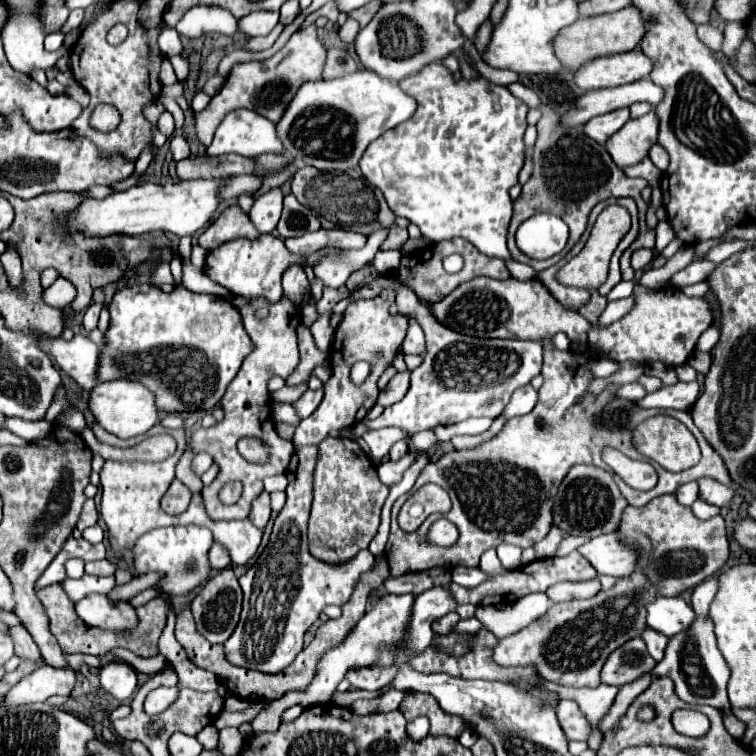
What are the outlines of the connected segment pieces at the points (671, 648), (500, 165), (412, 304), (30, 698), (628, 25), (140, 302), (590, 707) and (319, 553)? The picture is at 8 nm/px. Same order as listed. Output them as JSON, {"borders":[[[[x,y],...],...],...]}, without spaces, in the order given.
{"borders":[[[[696,614],[690,630],[676,634],[668,640],[666,658],[658,662],[652,670],[656,676],[670,676],[676,684],[676,696],[688,704],[708,704],[718,710],[728,710],[728,694],[726,684],[730,680],[730,668],[716,646],[714,624],[710,622],[710,614]]],[[[432,62],[418,74],[404,78],[400,88],[418,100],[418,110],[410,120],[384,132],[366,148],[360,160],[364,178],[380,188],[390,210],[416,224],[426,240],[436,244],[462,236],[482,254],[510,262],[506,232],[512,218],[512,200],[508,192],[518,184],[518,172],[526,156],[524,130],[528,108],[506,86],[492,84],[480,74],[472,80],[454,80],[454,74],[442,62]]],[[[380,274],[374,282],[362,286],[344,298],[344,304],[350,304],[358,298],[376,298],[382,290],[394,290],[396,302],[402,314],[414,314],[426,334],[426,356],[424,362],[412,372],[410,390],[406,396],[386,408],[380,418],[364,420],[368,428],[384,428],[398,426],[416,434],[420,430],[434,428],[438,424],[456,424],[466,418],[498,418],[510,396],[516,388],[530,384],[534,376],[538,376],[538,366],[542,366],[542,346],[534,340],[480,340],[460,332],[452,332],[430,314],[428,306],[420,304],[414,290],[410,286],[402,286],[402,282],[392,276]]],[[[42,666],[22,678],[6,696],[4,706],[20,706],[46,702],[50,696],[70,696],[76,684],[76,676],[72,670],[58,670],[52,666]]],[[[634,6],[610,12],[610,14],[600,14],[600,16],[590,16],[590,18],[580,18],[572,26],[564,28],[558,38],[554,40],[556,56],[562,60],[562,64],[568,70],[578,70],[584,62],[590,62],[598,56],[610,56],[618,52],[630,52],[640,46],[640,40],[644,38],[648,30],[648,20],[642,16],[642,12]]],[[[134,284],[116,292],[110,306],[110,328],[106,332],[108,346],[102,350],[98,380],[128,378],[142,382],[156,394],[158,408],[164,412],[212,410],[224,396],[228,384],[238,374],[242,360],[250,354],[250,338],[242,326],[238,308],[214,294],[196,294],[184,286],[174,286],[170,294],[150,284]]],[[[542,680],[540,682],[546,690],[562,696],[562,698],[570,698],[570,700],[576,700],[580,710],[586,714],[586,718],[592,722],[594,726],[594,732],[588,740],[588,748],[598,752],[600,750],[600,732],[598,732],[598,722],[600,718],[610,710],[612,702],[614,702],[614,696],[616,696],[616,686],[608,686],[608,684],[600,684],[596,688],[566,688],[566,686],[560,686],[560,684],[554,684],[554,682],[548,682],[548,680]]],[[[326,438],[318,446],[314,470],[314,502],[308,522],[308,550],[326,564],[352,560],[378,532],[380,510],[386,500],[386,486],[378,480],[376,466],[354,440]]]]}

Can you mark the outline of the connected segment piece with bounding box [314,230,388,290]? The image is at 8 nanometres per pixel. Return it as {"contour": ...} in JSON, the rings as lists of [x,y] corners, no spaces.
{"contour":[[[380,230],[372,236],[368,236],[368,244],[362,250],[338,250],[326,256],[320,256],[320,260],[314,264],[314,274],[324,280],[330,288],[342,288],[352,272],[366,266],[374,254],[378,252],[380,244],[388,236],[388,230]]]}

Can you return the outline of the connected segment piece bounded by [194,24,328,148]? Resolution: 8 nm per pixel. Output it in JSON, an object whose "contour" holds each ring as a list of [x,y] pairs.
{"contour":[[[310,24],[306,28],[300,28],[290,36],[290,40],[284,44],[282,50],[278,50],[272,58],[262,62],[246,62],[236,64],[220,88],[220,92],[210,100],[206,110],[194,114],[194,132],[202,146],[208,148],[210,140],[214,138],[214,130],[220,126],[222,118],[238,108],[254,110],[262,116],[266,116],[272,122],[278,122],[286,110],[286,104],[294,98],[298,88],[308,80],[320,80],[322,70],[326,64],[326,46],[320,42],[316,34],[316,24]]]}

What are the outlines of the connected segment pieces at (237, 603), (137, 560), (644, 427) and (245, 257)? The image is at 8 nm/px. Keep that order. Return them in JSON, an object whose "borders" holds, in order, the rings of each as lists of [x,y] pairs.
{"borders":[[[[226,568],[222,572],[218,572],[216,576],[212,576],[204,588],[200,590],[200,594],[192,600],[192,614],[196,620],[196,630],[208,640],[208,642],[226,642],[230,638],[230,634],[234,632],[238,618],[240,618],[240,608],[242,608],[242,590],[238,586],[238,578],[236,574]]],[[[168,526],[168,528],[158,528],[148,534],[144,534],[136,546],[134,546],[134,568],[138,574],[146,572],[164,572],[166,578],[156,586],[160,594],[170,592],[170,594],[188,594],[194,590],[198,584],[202,584],[208,574],[208,550],[212,546],[212,532],[208,528],[200,526]]],[[[654,416],[654,418],[648,418],[646,422],[642,422],[634,430],[634,448],[670,472],[688,470],[700,460],[700,448],[698,448],[696,438],[688,432],[688,428],[682,422],[678,422],[670,416]]],[[[262,234],[256,240],[236,238],[218,246],[216,250],[210,250],[204,272],[210,276],[210,280],[222,284],[234,296],[266,296],[270,302],[276,302],[282,296],[280,276],[294,262],[302,264],[304,260],[290,254],[282,238],[274,234]]]]}

